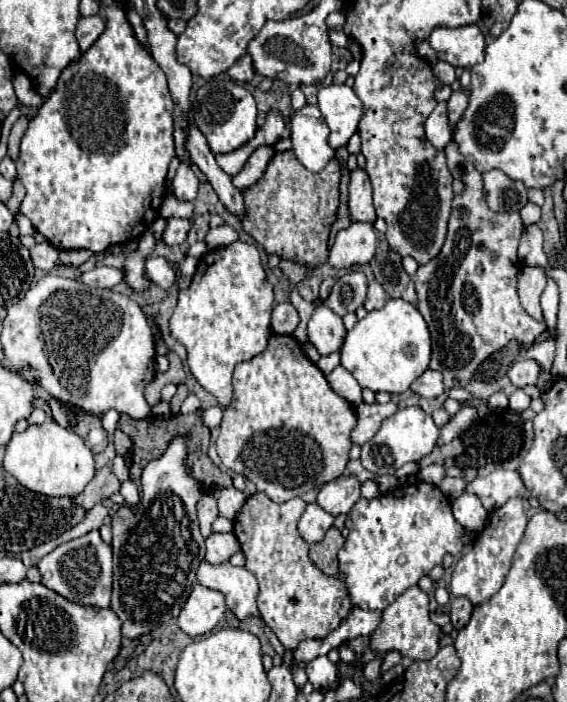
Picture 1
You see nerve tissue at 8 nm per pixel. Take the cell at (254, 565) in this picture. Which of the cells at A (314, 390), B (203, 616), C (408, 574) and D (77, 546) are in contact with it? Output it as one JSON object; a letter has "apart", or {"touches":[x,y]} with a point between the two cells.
{"A":{"touches":[274,500]},"B":"apart","C":{"touches":[347,593]},"D":"apart"}

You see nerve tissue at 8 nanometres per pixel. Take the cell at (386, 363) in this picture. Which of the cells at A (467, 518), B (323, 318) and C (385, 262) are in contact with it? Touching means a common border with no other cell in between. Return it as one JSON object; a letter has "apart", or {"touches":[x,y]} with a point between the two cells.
{"A":"apart","B":{"touches":[343,341]},"C":{"touches":[403,299]}}

